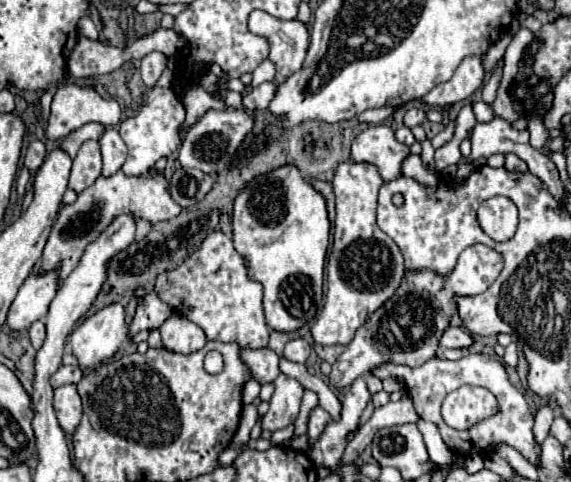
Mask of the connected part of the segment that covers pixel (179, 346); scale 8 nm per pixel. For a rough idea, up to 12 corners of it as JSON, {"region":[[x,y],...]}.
{"region":[[173,313],[161,327],[163,347],[195,353],[207,339],[199,325]]}

